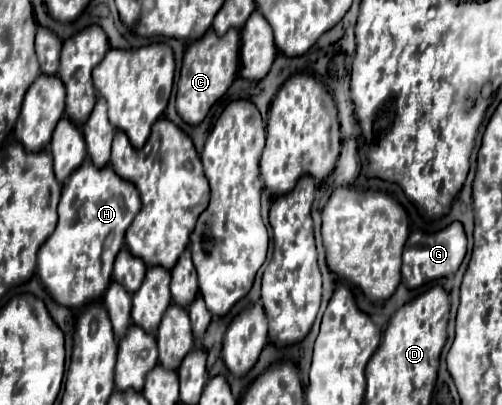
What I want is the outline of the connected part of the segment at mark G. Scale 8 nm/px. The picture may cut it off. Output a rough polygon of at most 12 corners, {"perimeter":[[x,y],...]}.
{"perimeter":[[460,221],[412,231],[402,257],[414,289],[454,273],[466,255]]}

